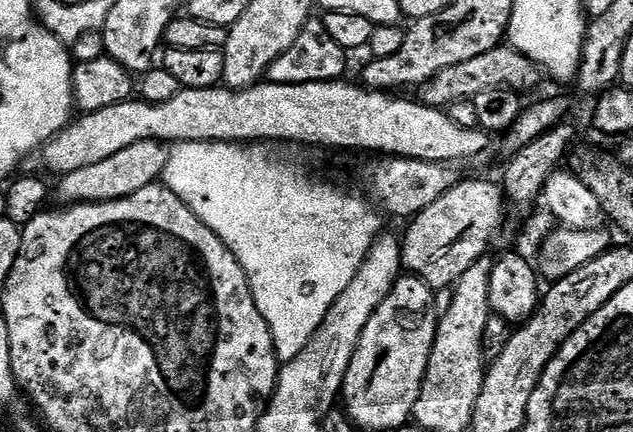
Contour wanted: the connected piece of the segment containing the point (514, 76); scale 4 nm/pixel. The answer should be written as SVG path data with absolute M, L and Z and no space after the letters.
M500 45L489 49L489 53L481 53L481 57L469 57L469 61L457 61L457 65L449 65L449 69L441 69L441 73L418 84L417 99L426 107L446 109L453 102L461 102L463 99L472 100L475 95L485 90L503 88L518 93L531 91L538 85L539 75L541 76L540 67L529 57L525 57L510 45Z

